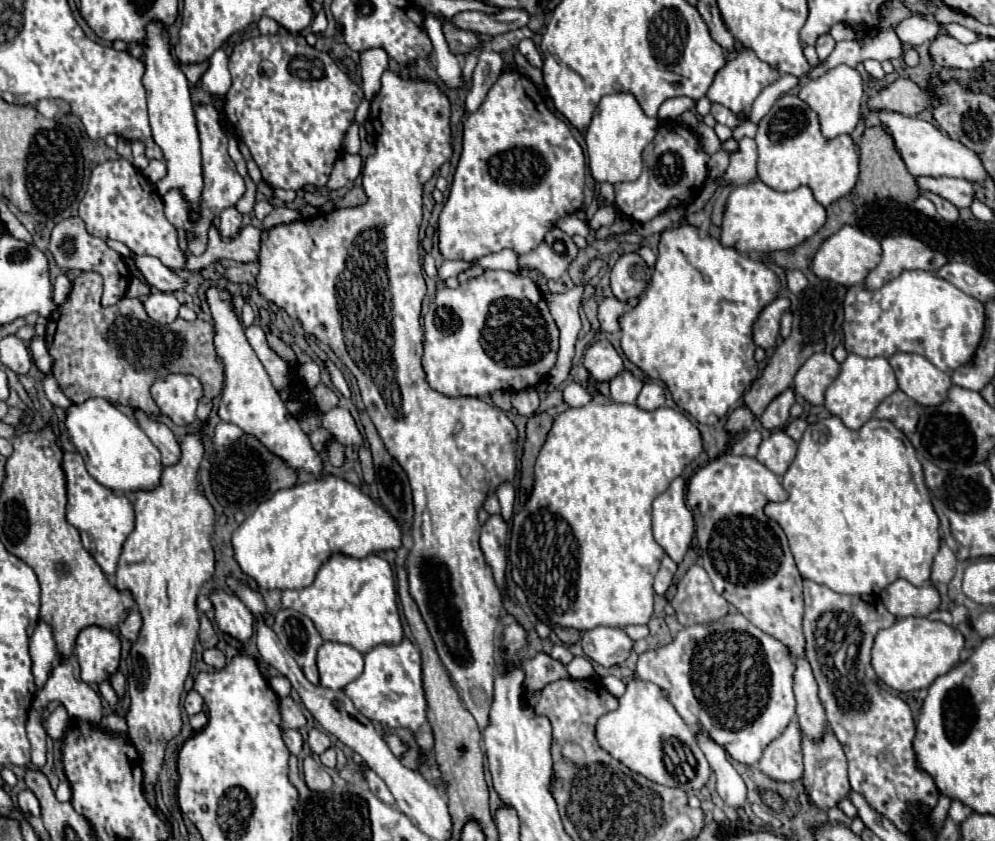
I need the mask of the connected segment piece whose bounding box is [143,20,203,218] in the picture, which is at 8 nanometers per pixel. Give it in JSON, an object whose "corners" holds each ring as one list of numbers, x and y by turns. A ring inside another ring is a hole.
{"corners":[[153,20,145,26,145,74,143,74,143,86,147,90,147,104,149,104,149,122,153,130,153,140,161,146,165,154,167,164,167,176,159,180,157,192,165,194,171,188,181,188,185,198,193,204,193,218,195,218,195,206,199,202,199,194,203,188,203,176,201,176,201,154,199,154,199,134,195,124,195,112,193,102,189,94,189,82,185,74,179,70,175,58,171,56,171,44,169,44,169,30,165,24]]}

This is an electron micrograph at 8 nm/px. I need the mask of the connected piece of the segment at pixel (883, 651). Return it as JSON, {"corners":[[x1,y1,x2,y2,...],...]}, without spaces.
{"corners":[[901,618,891,628,879,630,873,652,871,666,881,682,897,692,913,692,929,688,935,678,949,672,959,662,959,652,965,644,963,634,943,622,933,622,927,618]]}

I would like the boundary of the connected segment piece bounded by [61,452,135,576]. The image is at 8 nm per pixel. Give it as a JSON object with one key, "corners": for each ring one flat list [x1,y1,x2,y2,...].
{"corners":[[63,452,61,468,67,482,67,522,79,530,83,548,93,556,101,570,107,576,113,576,117,570,121,546,135,526,135,514,131,510,131,504,125,496,115,494,113,490,101,486,95,478,91,478,79,452]]}

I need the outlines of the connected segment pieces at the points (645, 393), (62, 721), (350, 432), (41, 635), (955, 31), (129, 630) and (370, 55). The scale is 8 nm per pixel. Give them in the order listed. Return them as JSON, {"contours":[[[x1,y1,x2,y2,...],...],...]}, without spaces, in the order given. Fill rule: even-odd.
{"contours":[[[645,382,643,390,639,392,637,406,643,410,655,410,665,404,665,390,657,382]],[[63,705,58,706,49,718,42,721,42,724,45,730,47,730,47,734,49,734,53,740,63,738,63,732,65,732,67,726,69,726,67,710]],[[333,408,333,410,325,412,323,428,327,428,335,436,335,440,341,442,343,446,361,444,361,434,359,434,359,430,355,426,355,420,349,414,349,410]],[[39,622,35,628,35,634,31,636,29,642,31,658,33,658,33,676,35,676,35,686,41,690,47,682,47,672,51,670,51,664,55,660,55,640,51,634,51,628,45,622]],[[943,24,943,28,945,28,945,32,949,32,949,34,951,34,953,38,957,38,957,40,969,40,969,42,977,40,977,34,971,32,971,30,967,30,967,28,961,26,961,24]],[[133,610,133,612,127,616,127,620,121,624,119,630,121,630,121,636,123,636,123,638,135,642,137,636,139,636,139,630,141,630,141,614,139,614,137,610]],[[379,48,367,50,361,54,361,76,363,76,363,94,367,100,373,100,381,88,381,74,387,68,387,54]]]}

